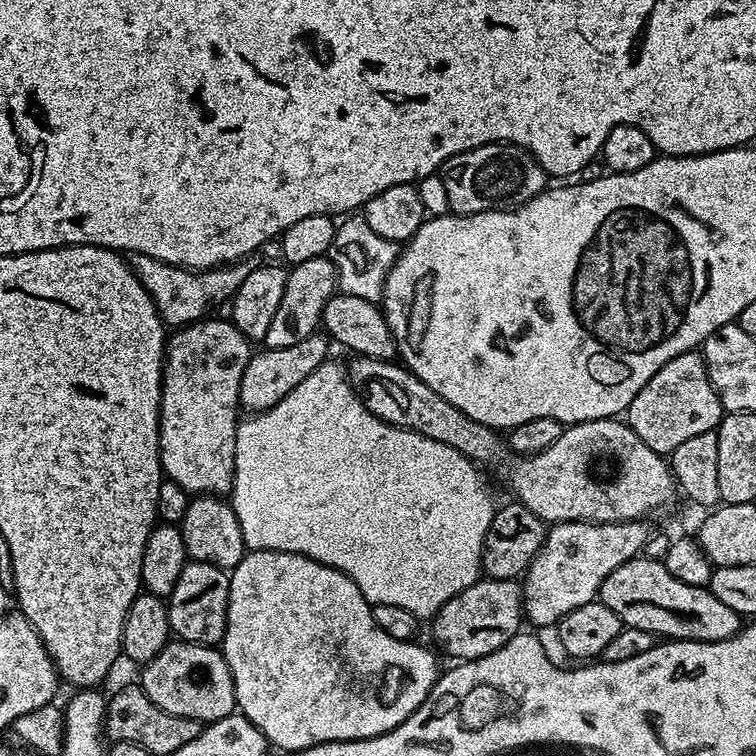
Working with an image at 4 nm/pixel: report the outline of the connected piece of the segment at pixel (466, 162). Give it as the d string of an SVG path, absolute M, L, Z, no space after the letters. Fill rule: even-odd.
M483 144L469 152L454 154L441 166L438 175L446 185L452 212L458 216L475 212L507 212L533 200L546 187L544 167L515 144Z

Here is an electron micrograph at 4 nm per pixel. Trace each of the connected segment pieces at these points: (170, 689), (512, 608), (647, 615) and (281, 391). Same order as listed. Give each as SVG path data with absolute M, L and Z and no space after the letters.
M168 643L153 660L141 667L138 687L150 702L154 702L154 706L182 718L211 722L237 711L234 678L230 674L230 666L226 666L223 651L216 646Z
M475 580L462 594L454 594L430 621L431 643L456 662L477 660L510 642L521 631L524 615L524 593L516 580Z
M663 559L627 560L602 582L598 600L618 614L621 625L655 632L657 637L668 640L722 642L742 627L742 617L730 610L730 606L718 602L711 588L686 586L686 582L678 582L678 578L666 570Z
M314 334L310 338L302 338L302 342L289 348L253 351L252 357L246 362L246 370L242 370L241 409L245 413L255 414L278 406L278 402L282 402L282 398L286 398L286 394L290 394L290 390L294 390L294 386L302 382L302 378L314 374L314 370L318 370L318 366L322 366L329 359L328 344L330 345L330 340L327 335Z

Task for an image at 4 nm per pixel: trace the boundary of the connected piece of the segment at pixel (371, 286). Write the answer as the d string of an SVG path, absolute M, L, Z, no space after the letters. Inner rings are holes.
M352 214L336 225L334 242L328 251L328 259L336 267L336 287L340 292L354 294L354 298L366 298L366 302L380 304L384 299L384 283L392 263L400 255L401 245L394 240L374 234L363 215Z

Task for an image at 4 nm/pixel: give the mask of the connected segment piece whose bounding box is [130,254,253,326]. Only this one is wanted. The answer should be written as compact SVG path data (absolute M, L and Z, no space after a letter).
M136 254L131 257L130 267L138 278L138 282L142 282L146 294L150 294L165 325L183 326L205 319L211 313L208 311L218 307L219 304L227 305L231 301L232 295L238 290L238 286L242 286L246 274L250 274L253 265L248 262L237 262L218 268L193 270L179 268L149 256Z

